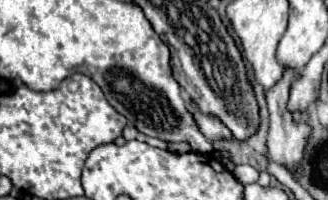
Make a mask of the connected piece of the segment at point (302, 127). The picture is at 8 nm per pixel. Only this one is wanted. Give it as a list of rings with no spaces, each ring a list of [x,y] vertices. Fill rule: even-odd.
[[[285,70],[285,76],[281,82],[277,82],[267,92],[267,106],[269,106],[269,134],[267,134],[267,148],[269,158],[283,164],[289,172],[295,172],[301,158],[305,140],[309,136],[309,126],[305,122],[305,116],[289,114],[285,110],[287,96],[291,82],[295,80],[293,70]]]

